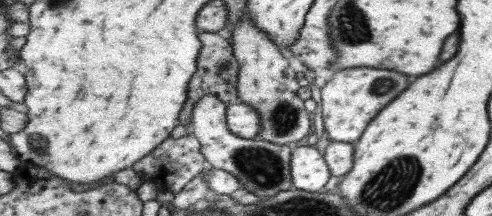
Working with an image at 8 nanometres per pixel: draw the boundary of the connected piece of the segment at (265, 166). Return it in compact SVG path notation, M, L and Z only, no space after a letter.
M207 94L195 105L191 133L201 142L202 152L212 168L233 173L241 180L243 188L260 199L273 197L294 187L292 157L294 146L279 145L261 139L236 136L228 127L228 103L215 94Z

